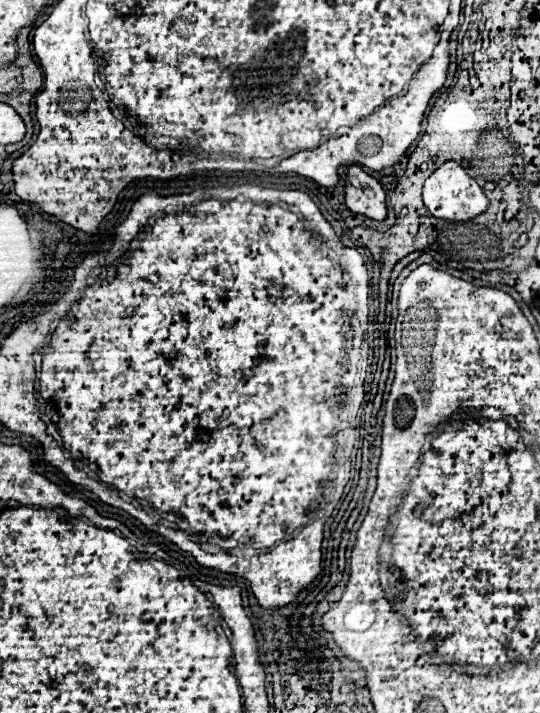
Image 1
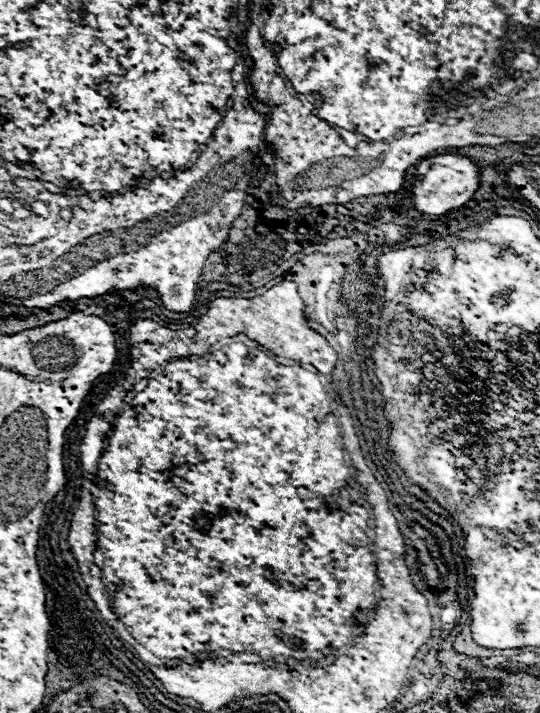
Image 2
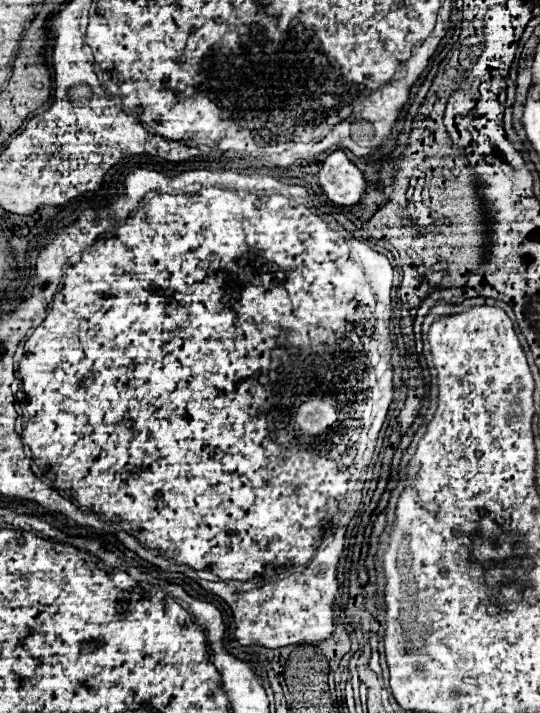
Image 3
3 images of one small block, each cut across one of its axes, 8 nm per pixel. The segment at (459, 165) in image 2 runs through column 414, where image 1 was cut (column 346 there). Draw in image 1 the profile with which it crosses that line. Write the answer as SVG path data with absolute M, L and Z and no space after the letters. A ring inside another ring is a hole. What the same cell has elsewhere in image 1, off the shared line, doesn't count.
M350 164L346 170L346 182L344 182L344 202L346 208L354 214L362 214L372 220L384 220L386 218L386 192L382 184L362 172L356 164Z

